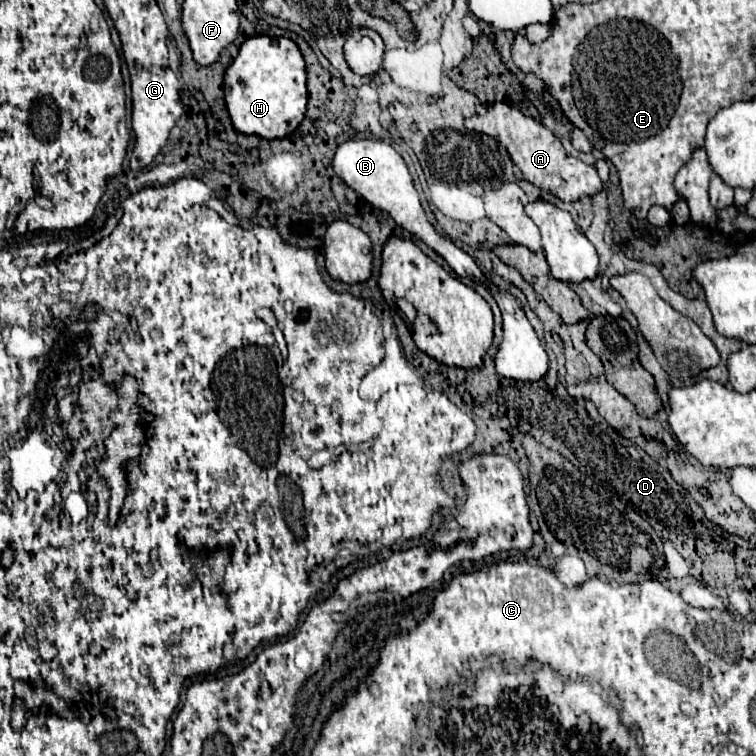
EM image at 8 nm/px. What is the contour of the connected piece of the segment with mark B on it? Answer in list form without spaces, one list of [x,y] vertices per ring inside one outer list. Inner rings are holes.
[[[348,139],[346,143],[338,145],[336,155],[332,159],[332,167],[334,167],[336,175],[350,189],[354,189],[360,197],[364,197],[374,207],[388,211],[400,227],[404,227],[414,237],[422,239],[430,249],[434,249],[452,267],[452,271],[456,271],[458,277],[468,277],[476,283],[482,283],[482,271],[474,263],[474,259],[466,251],[456,247],[448,237],[436,233],[436,229],[428,221],[428,217],[420,205],[418,191],[412,185],[412,175],[406,167],[404,159],[400,157],[400,153],[392,147],[392,143],[384,143],[380,139]]]

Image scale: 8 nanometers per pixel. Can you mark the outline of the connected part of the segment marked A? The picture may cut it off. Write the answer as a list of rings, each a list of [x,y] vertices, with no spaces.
[[[494,103],[490,111],[484,115],[482,129],[488,131],[492,137],[496,137],[510,153],[516,167],[522,171],[522,177],[562,201],[578,201],[582,197],[594,197],[598,191],[604,189],[604,183],[600,181],[596,167],[586,165],[580,159],[568,155],[560,143],[560,139],[542,123],[534,121],[532,117],[526,117],[518,109],[506,105],[506,103]]]

